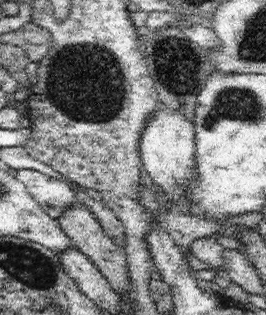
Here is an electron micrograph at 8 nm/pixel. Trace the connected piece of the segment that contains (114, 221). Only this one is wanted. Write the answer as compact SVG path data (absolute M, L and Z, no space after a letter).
M86 190L74 193L78 202L90 208L90 212L96 216L106 234L121 248L124 248L124 243L126 243L126 240L124 240L124 226L115 213L103 201L94 200Z

